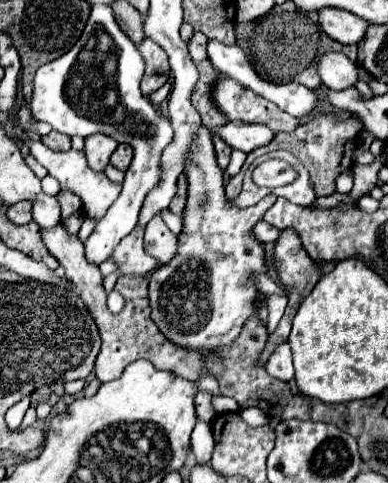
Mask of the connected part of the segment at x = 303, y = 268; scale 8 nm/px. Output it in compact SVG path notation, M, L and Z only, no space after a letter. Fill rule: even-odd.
M283 230L281 232L281 238L277 240L277 246L275 246L275 268L277 268L277 272L279 272L279 278L281 278L281 282L283 282L283 286L287 286L287 288L293 288L293 292L291 292L291 296L289 296L289 304L287 304L287 310L285 310L285 314L283 314L283 318L281 318L281 322L279 322L279 326L277 326L277 330L269 336L269 340L267 340L267 346L265 346L265 350L261 352L261 356L259 356L259 360L257 360L257 364L261 366L261 364L265 364L267 362L267 358L271 356L271 352L281 344L281 342L285 342L287 340L287 336L289 336L289 332L291 332L291 322L293 322L293 316L297 314L297 308L299 308L299 304L301 304L301 300L313 290L313 286L317 284L317 280L321 278L321 272L319 272L319 268L315 266L315 262L305 254L305 250L303 250L303 246L301 246L301 240L299 240L299 236L295 234L295 232L291 232L291 230Z

